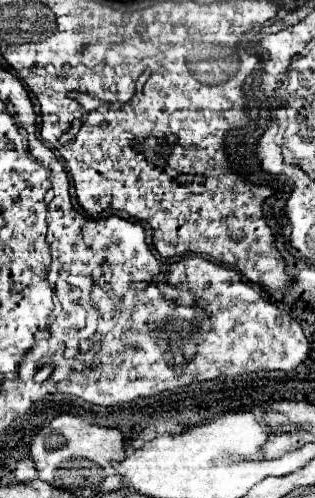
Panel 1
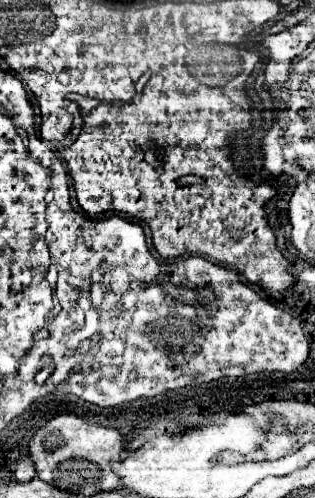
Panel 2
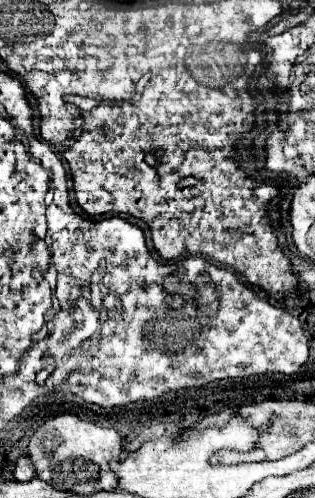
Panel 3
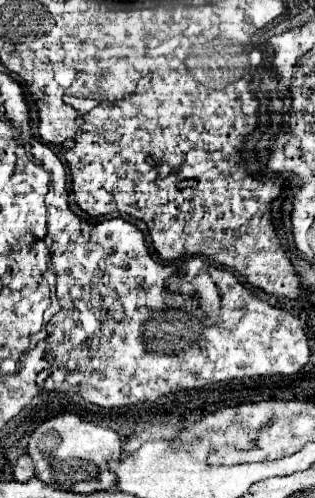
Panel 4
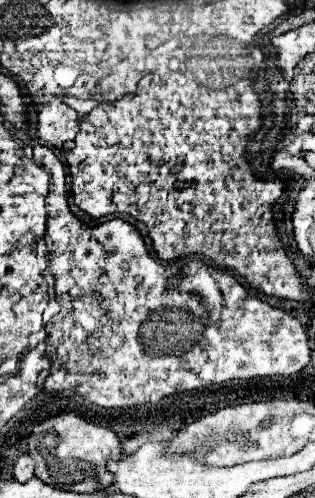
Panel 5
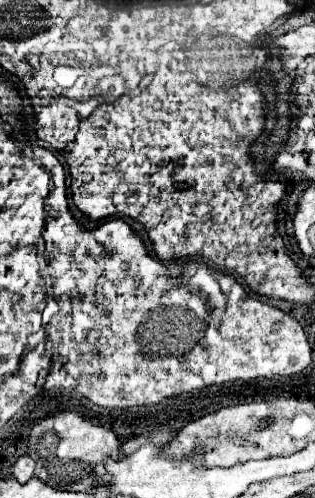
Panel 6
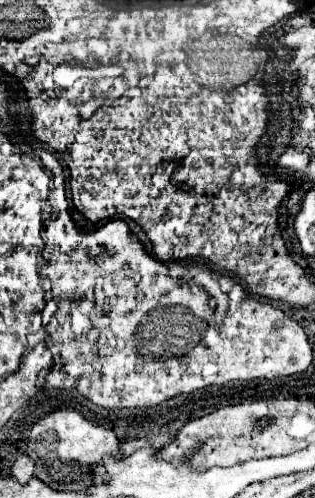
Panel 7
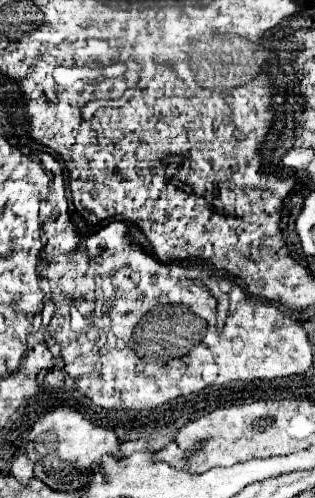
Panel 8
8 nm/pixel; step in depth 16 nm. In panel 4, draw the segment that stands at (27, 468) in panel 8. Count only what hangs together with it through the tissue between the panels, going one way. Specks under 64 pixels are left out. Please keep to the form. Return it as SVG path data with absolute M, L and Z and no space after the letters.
M20 456L16 466L14 466L14 478L18 482L28 482L30 478L34 478L34 464L30 460L30 456Z

